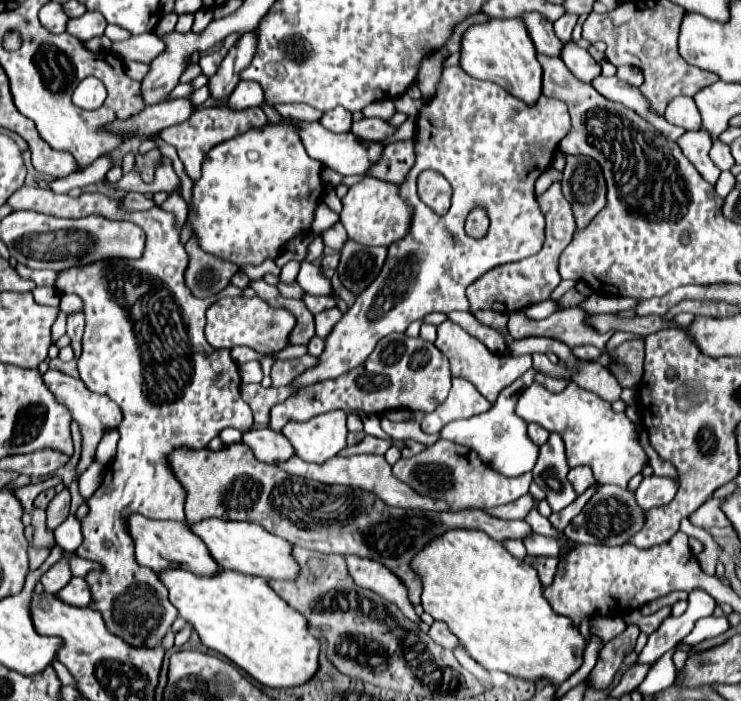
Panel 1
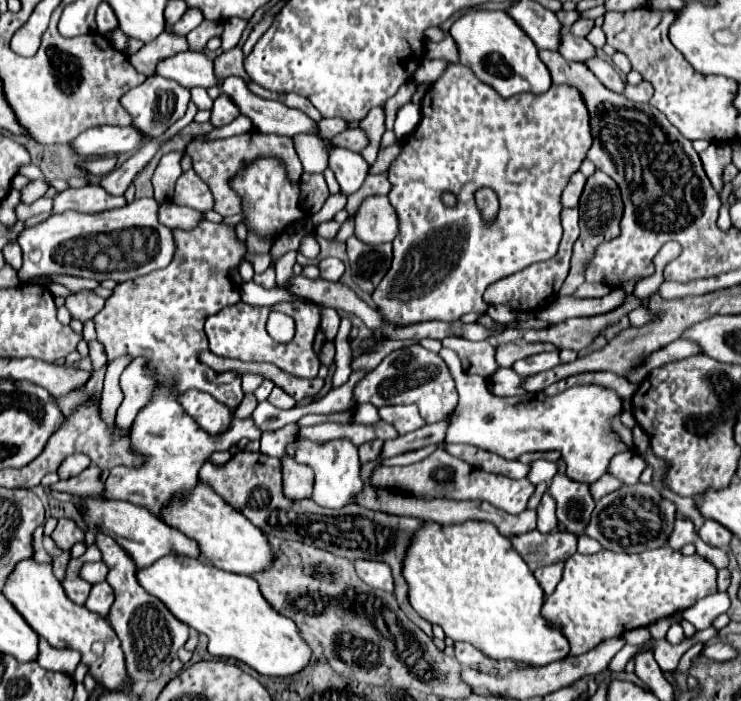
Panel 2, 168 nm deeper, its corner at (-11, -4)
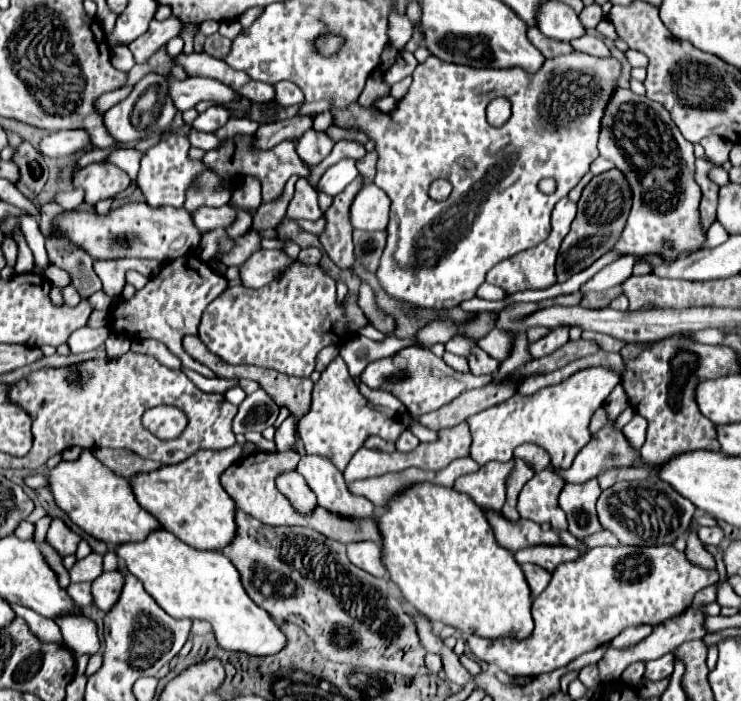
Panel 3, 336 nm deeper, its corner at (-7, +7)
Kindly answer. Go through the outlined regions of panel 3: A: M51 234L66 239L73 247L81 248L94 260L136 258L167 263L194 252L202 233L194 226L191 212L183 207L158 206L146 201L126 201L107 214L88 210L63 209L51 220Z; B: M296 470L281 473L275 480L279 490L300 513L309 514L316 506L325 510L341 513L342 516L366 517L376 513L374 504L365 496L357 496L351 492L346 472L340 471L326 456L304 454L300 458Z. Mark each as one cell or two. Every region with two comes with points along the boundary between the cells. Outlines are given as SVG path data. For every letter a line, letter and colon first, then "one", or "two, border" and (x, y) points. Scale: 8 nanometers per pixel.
A: one
B: two, border (295, 470), (305, 480), (305, 483), (315, 496), (317, 505)

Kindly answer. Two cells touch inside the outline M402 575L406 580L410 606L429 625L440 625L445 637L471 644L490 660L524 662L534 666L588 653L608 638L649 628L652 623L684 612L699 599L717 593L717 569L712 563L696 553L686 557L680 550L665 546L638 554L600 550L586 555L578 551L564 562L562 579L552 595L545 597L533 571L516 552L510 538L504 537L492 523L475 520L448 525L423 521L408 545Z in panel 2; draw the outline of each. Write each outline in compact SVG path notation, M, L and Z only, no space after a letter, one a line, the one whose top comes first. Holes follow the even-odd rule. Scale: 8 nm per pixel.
M469 520L464 523L452 523L448 525L440 525L440 523L423 521L420 530L412 536L411 543L408 545L407 556L403 559L402 575L407 584L407 593L410 606L424 619L429 625L440 625L444 630L445 637L450 637L455 642L466 642L482 651L490 660L509 660L513 662L524 662L534 664L534 666L543 666L547 663L553 663L560 659L568 658L569 643L564 634L557 628L550 628L549 621L541 614L544 604L544 590L536 581L533 571L529 569L524 559L516 552L510 538L504 537L492 523L487 521Z
M668 546L638 554L600 550L599 553L586 555L578 551L564 562L562 579L552 595L545 597L541 614L549 621L550 628L557 628L566 637L569 656L580 656L608 638L623 637L627 631L649 628L660 619L684 612L699 599L713 593L717 593L717 569L696 553L686 557L680 550Z

